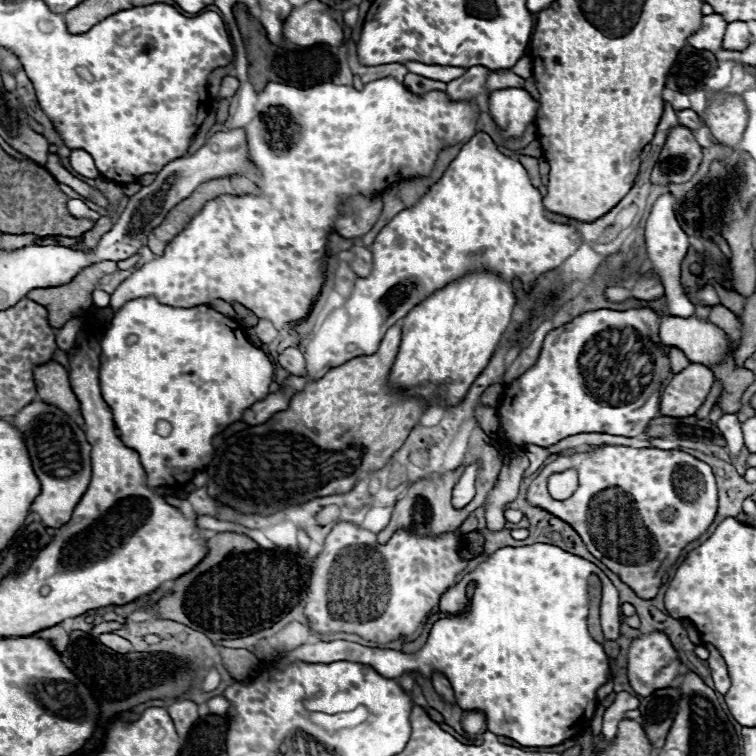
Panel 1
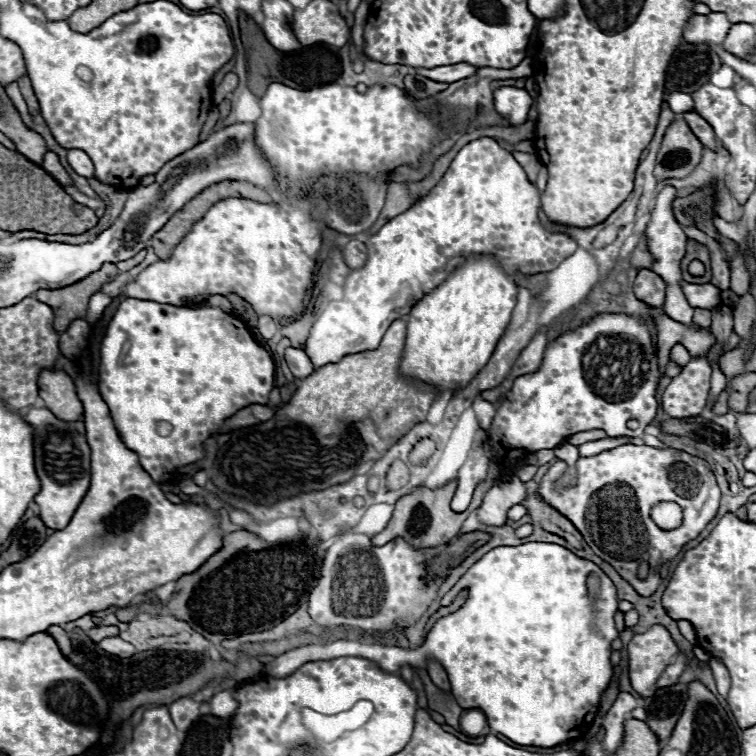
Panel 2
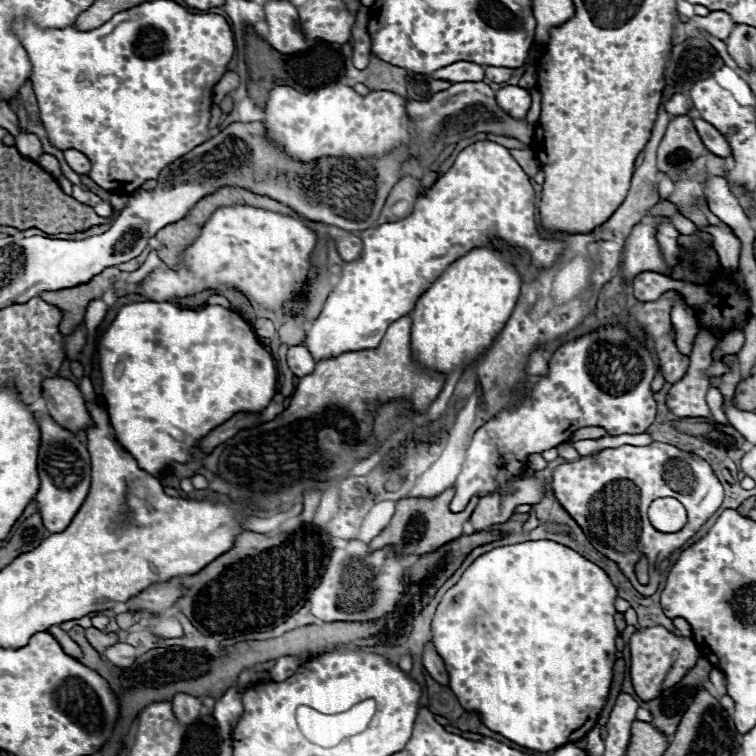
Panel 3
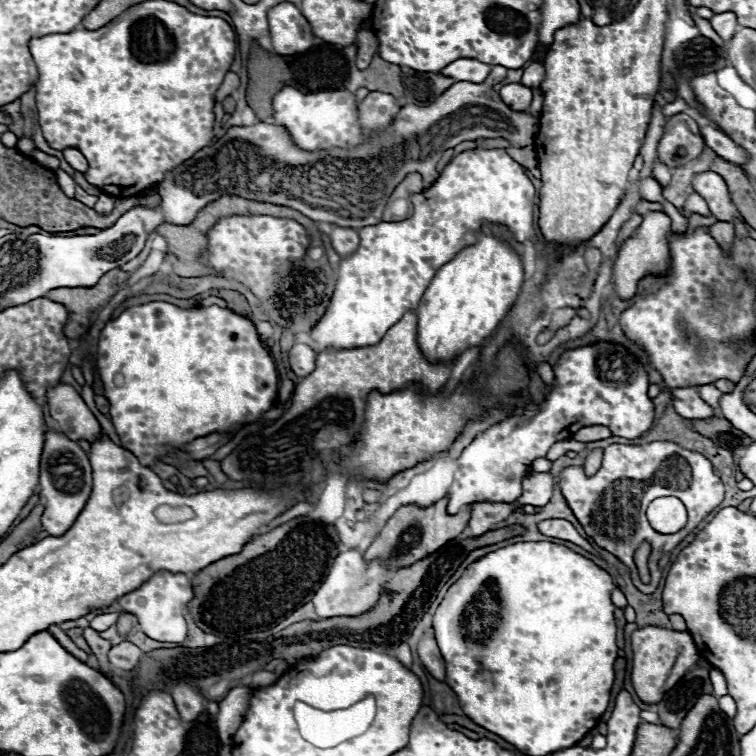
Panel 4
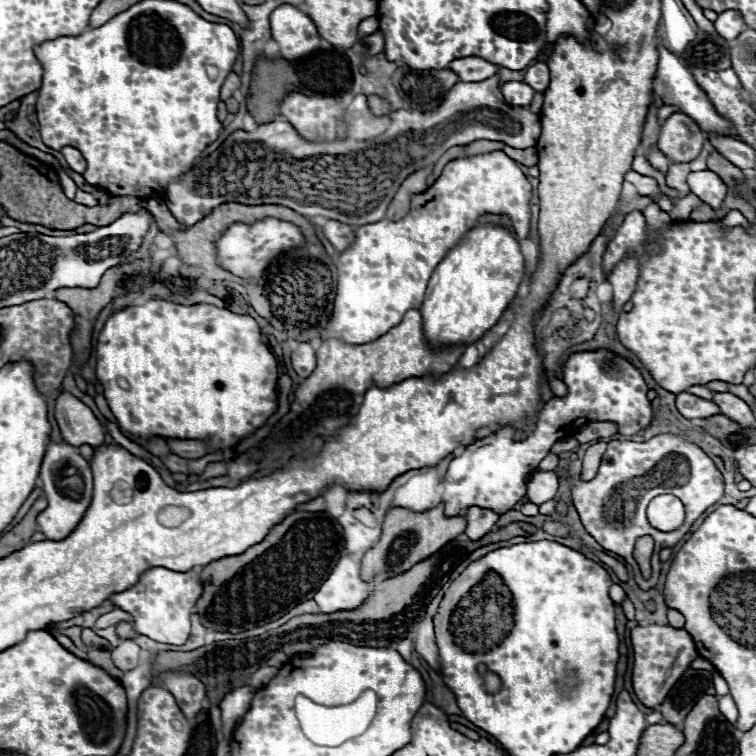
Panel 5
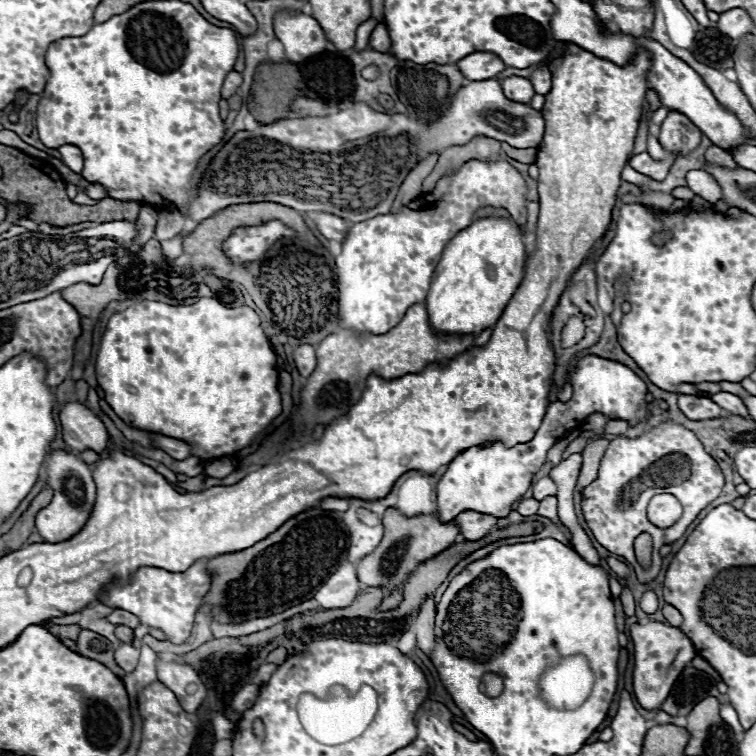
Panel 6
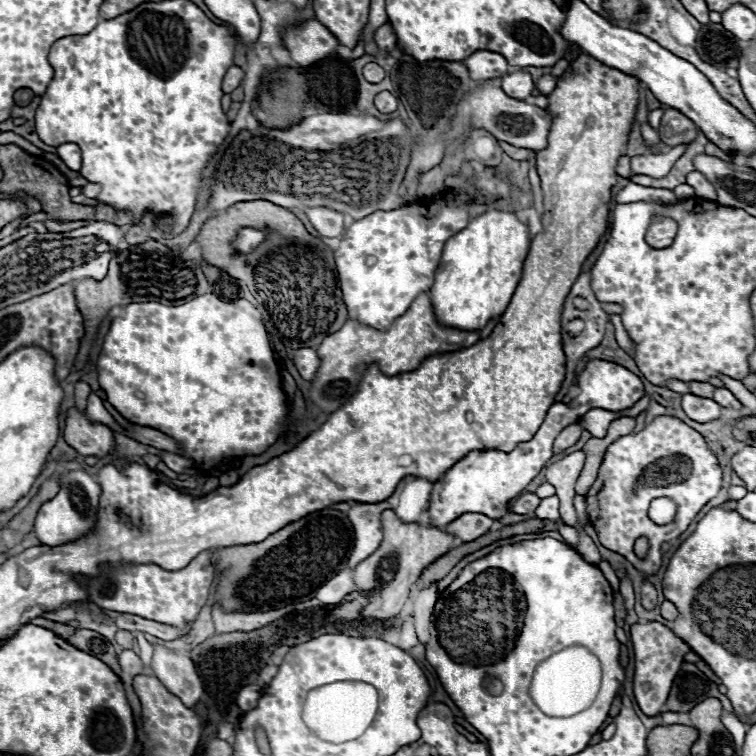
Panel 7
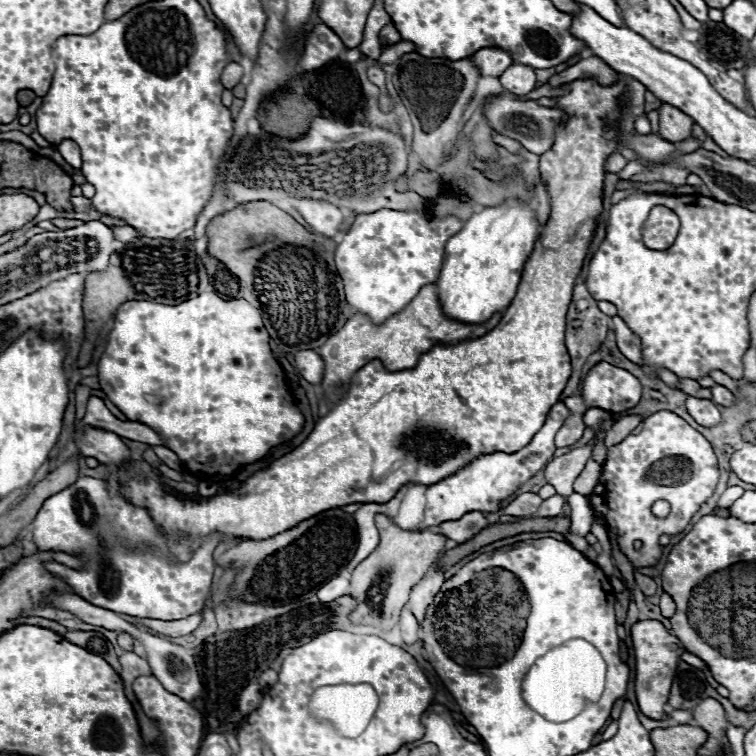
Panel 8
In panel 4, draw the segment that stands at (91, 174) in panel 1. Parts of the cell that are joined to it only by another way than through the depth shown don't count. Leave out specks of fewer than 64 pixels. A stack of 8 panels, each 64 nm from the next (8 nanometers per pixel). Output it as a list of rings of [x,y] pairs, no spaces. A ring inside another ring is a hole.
[[[66,148],[66,150],[64,150],[64,158],[66,158],[66,162],[68,162],[74,170],[78,170],[78,172],[86,172],[86,170],[88,170],[86,158],[84,158],[76,148]]]

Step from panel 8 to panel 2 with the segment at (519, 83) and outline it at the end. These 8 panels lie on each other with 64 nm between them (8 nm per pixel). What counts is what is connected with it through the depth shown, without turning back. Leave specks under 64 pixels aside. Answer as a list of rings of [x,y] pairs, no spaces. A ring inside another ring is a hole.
[[[504,86],[494,90],[494,108],[510,126],[520,126],[528,120],[532,98],[526,90]]]

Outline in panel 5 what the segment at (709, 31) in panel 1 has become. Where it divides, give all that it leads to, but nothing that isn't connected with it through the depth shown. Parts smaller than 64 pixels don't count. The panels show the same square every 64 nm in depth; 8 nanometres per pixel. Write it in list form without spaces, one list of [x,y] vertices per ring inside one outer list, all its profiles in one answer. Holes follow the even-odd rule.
[[[726,10],[726,12],[718,14],[714,26],[716,26],[716,32],[726,40],[734,40],[740,34],[740,28],[748,28],[742,22],[740,12],[736,12],[736,10]]]

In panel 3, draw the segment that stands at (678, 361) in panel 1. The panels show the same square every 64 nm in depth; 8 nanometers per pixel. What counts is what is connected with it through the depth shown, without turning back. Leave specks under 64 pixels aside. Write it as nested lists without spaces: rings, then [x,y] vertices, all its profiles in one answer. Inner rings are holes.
[[[676,300],[670,312],[670,320],[676,326],[676,346],[678,352],[684,356],[690,356],[692,352],[692,342],[698,334],[698,324],[692,314],[692,308],[684,300]]]

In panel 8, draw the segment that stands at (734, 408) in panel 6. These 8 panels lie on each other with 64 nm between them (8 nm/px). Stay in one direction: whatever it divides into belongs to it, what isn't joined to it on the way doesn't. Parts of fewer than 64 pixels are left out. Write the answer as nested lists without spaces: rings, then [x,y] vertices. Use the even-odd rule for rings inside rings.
[[[720,384],[712,386],[712,394],[714,394],[714,398],[712,398],[712,400],[714,400],[716,404],[722,404],[722,406],[734,406],[734,404],[736,404],[736,400],[734,400],[732,392],[730,392],[728,388],[720,386]]]

